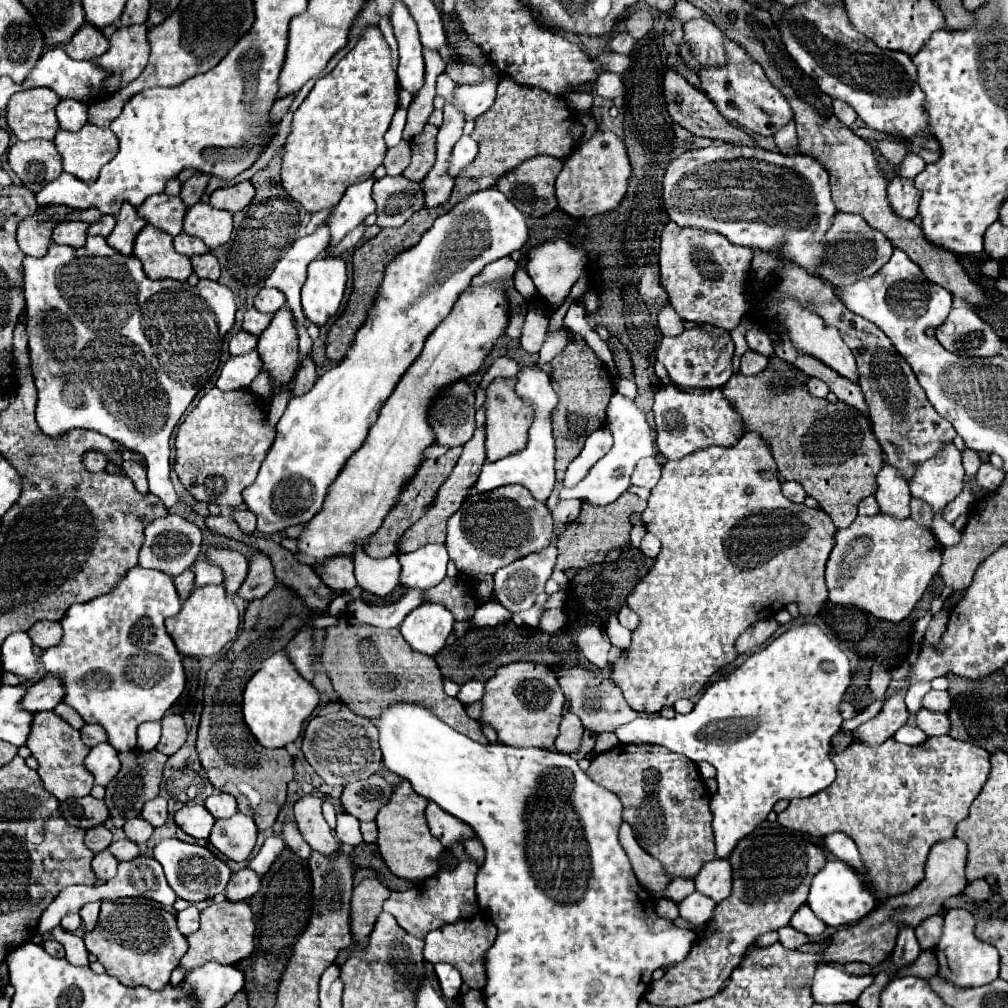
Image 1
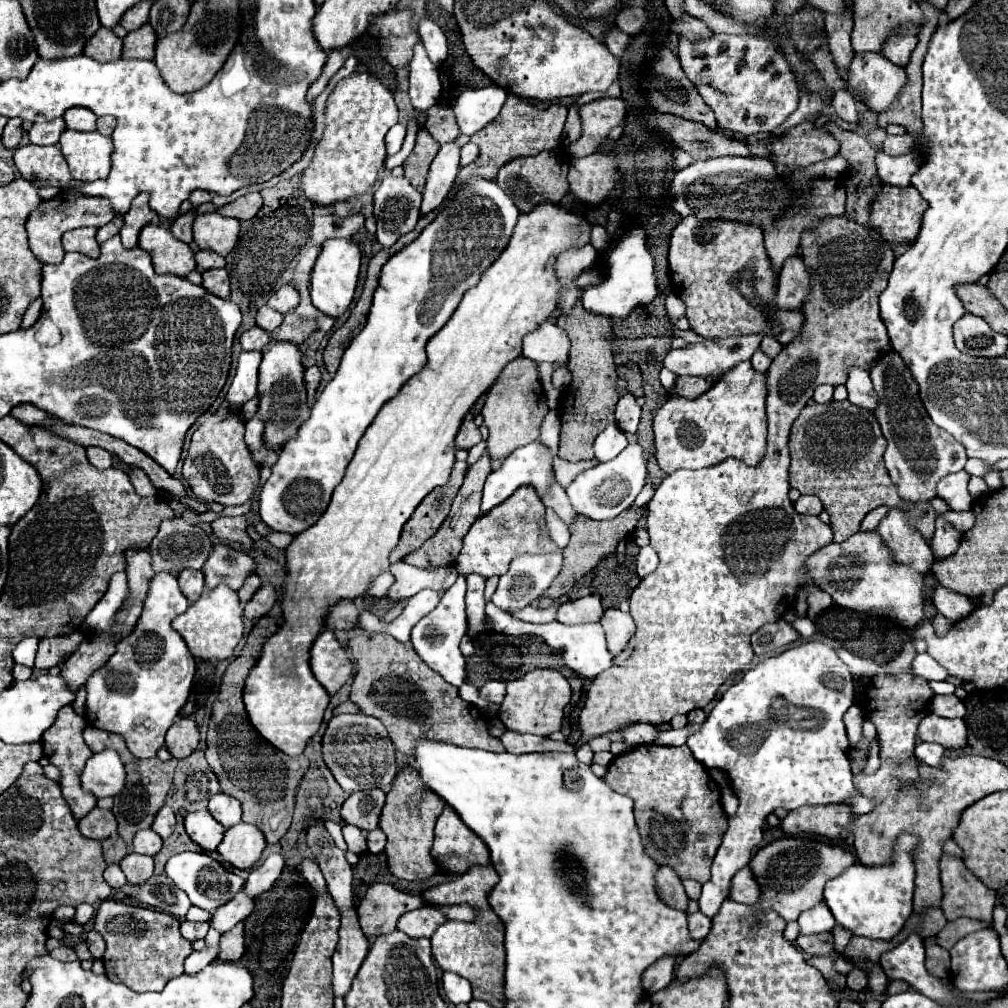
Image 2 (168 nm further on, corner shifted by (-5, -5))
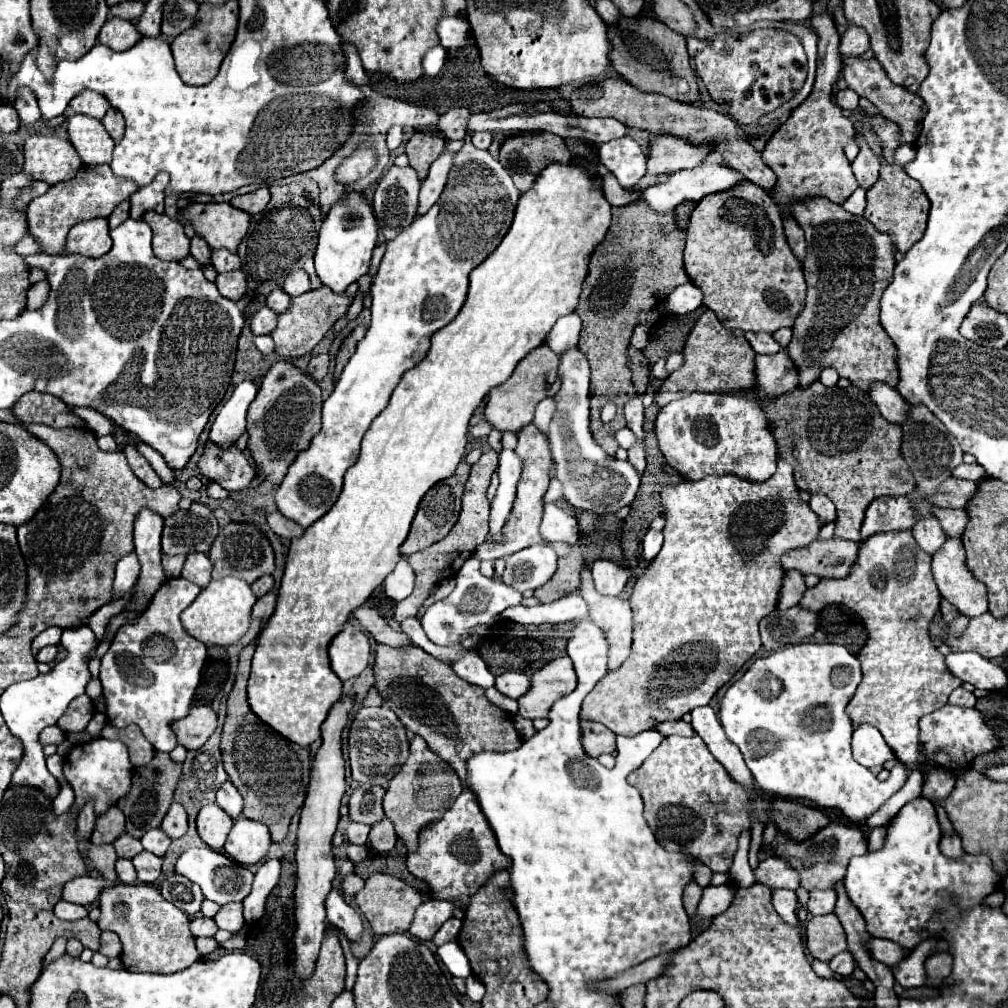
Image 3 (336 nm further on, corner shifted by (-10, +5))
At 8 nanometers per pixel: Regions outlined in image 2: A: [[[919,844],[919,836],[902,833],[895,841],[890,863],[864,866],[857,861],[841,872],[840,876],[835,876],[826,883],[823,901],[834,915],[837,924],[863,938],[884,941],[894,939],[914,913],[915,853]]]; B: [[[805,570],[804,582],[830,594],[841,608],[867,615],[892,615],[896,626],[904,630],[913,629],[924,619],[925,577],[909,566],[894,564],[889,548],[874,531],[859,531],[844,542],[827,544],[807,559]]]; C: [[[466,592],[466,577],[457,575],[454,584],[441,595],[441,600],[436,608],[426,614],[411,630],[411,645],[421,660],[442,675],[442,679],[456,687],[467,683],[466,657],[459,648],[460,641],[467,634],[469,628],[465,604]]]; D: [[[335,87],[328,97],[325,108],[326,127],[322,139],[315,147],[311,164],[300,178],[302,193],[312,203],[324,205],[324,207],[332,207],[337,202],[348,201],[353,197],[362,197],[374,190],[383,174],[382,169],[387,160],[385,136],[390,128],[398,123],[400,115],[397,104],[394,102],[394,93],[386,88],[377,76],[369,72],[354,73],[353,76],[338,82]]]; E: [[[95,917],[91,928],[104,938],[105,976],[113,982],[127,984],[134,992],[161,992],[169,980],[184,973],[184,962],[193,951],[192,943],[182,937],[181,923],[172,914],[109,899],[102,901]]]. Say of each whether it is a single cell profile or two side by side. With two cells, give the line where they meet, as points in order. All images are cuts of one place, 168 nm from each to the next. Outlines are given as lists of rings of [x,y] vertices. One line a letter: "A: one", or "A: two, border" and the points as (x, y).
A: one
B: one
C: one
D: one
E: one

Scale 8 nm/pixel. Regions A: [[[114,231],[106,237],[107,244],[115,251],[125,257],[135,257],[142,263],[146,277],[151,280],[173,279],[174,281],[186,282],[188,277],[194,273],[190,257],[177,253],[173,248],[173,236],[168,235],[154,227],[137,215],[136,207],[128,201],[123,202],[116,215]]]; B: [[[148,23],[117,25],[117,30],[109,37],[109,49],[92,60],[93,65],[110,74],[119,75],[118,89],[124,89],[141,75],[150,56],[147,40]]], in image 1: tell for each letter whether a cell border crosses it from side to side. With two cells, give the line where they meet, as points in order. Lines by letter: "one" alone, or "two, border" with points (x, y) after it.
A: two, border (148, 224), (136, 235), (131, 251), (132, 255)
B: one

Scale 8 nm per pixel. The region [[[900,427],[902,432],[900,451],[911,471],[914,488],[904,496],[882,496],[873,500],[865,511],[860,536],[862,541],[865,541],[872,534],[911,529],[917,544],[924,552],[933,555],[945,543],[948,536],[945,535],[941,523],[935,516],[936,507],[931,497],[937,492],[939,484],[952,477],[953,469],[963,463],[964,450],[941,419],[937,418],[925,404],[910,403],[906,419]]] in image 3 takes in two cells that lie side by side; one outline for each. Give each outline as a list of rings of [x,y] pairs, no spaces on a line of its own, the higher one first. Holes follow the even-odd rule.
[[[910,403],[906,419],[900,424],[900,427],[902,432],[901,455],[914,479],[914,488],[906,495],[916,514],[916,522],[911,533],[923,551],[933,555],[945,543],[948,536],[945,535],[941,523],[935,516],[936,507],[931,497],[937,492],[939,484],[952,477],[953,469],[963,463],[964,450],[941,419],[937,418],[936,414],[931,412],[925,404]]]
[[[882,496],[869,504],[861,525],[860,536],[865,541],[872,534],[891,530],[913,529],[914,507],[904,496]]]

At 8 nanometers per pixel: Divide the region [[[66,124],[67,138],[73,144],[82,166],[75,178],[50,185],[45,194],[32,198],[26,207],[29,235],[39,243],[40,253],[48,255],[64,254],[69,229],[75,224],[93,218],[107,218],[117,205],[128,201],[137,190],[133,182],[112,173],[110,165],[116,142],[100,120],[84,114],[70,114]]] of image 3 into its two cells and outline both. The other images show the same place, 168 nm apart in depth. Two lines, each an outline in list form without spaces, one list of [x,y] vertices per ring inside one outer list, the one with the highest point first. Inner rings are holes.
[[[70,114],[66,124],[67,138],[73,144],[82,165],[111,165],[116,142],[100,120],[84,114]]]
[[[82,165],[72,180],[50,185],[45,194],[32,198],[26,207],[29,235],[39,243],[40,253],[64,254],[70,228],[81,221],[107,218],[117,205],[128,201],[136,190],[133,182],[116,177],[110,165]]]

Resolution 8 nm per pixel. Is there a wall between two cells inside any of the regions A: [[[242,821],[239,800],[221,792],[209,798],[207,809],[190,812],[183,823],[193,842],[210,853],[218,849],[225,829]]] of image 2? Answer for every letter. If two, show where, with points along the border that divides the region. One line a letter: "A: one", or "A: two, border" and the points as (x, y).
A: two, border (207, 808), (209, 813), (225, 828)

